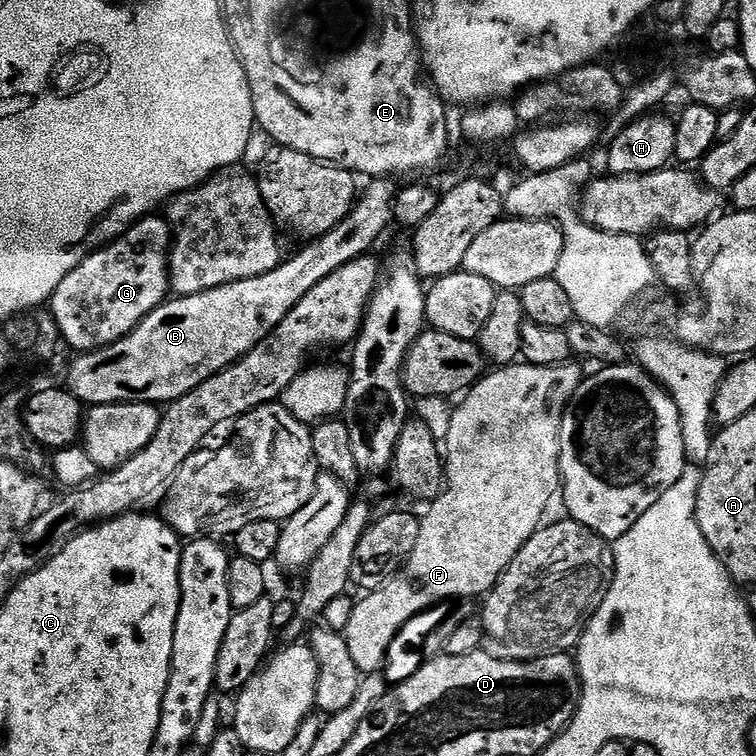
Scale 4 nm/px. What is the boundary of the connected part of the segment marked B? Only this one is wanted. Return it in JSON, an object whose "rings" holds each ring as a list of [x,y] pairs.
{"rings":[[[376,178],[371,181],[368,189],[363,189],[352,212],[334,230],[326,233],[318,240],[313,240],[290,260],[285,259],[280,267],[254,278],[239,280],[226,286],[218,286],[214,290],[199,292],[193,296],[176,296],[169,298],[155,308],[145,320],[132,331],[129,336],[114,342],[105,348],[93,352],[85,352],[75,357],[72,369],[68,372],[66,388],[81,401],[84,406],[98,404],[155,404],[167,406],[174,400],[180,400],[190,394],[202,382],[214,378],[218,373],[225,372],[238,363],[250,350],[254,350],[270,333],[278,327],[330,274],[334,274],[346,262],[354,262],[359,256],[367,256],[372,247],[384,236],[388,227],[393,227],[394,217],[392,205],[396,203],[398,193],[397,181],[392,178]]]}

